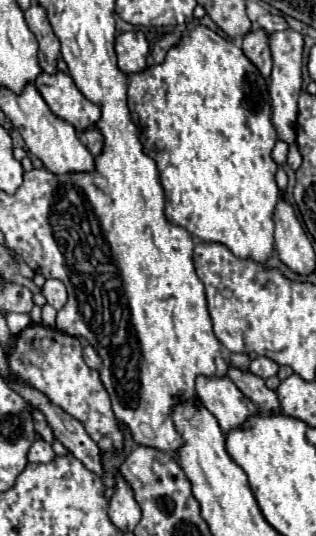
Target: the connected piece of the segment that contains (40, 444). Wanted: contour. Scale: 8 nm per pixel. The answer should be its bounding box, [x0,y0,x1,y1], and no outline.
[28,439,54,463]

